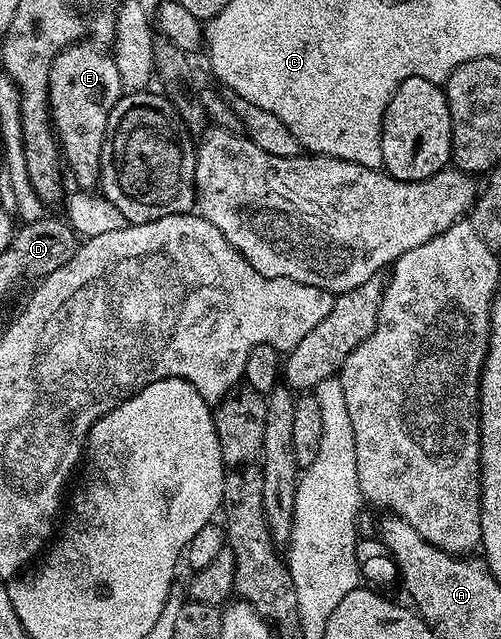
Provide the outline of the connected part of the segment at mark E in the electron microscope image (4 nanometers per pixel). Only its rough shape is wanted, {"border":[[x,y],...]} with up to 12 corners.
{"border":[[88,41],[55,56],[49,112],[82,191],[101,180],[117,59]]}

